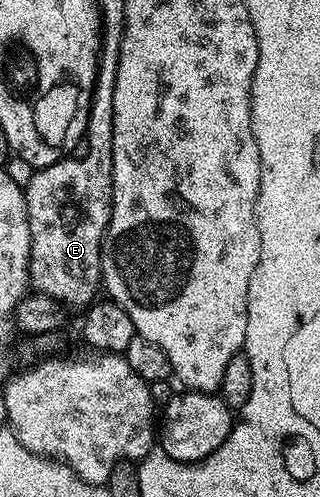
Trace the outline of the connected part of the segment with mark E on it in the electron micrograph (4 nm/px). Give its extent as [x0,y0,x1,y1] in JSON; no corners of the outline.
[23,111,112,309]

